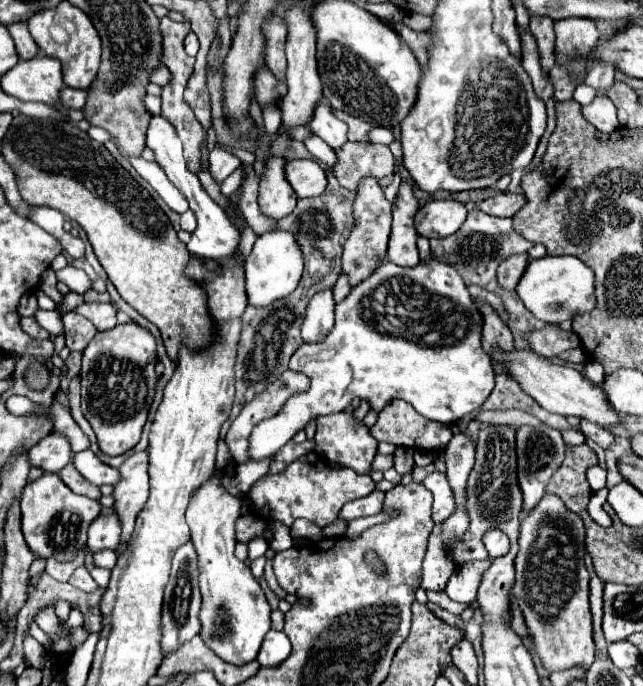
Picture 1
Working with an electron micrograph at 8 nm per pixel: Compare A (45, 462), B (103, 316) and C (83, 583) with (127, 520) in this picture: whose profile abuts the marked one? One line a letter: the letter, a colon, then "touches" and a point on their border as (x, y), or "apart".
A: apart
B: apart
C: apart

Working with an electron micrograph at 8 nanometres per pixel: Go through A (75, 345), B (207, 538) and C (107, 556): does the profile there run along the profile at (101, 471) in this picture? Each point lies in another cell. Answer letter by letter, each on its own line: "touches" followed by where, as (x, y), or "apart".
A: apart
B: apart
C: apart

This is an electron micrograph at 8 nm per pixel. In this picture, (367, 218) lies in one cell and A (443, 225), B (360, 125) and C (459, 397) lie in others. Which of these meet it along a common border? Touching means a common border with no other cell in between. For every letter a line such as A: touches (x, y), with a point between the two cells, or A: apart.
A: apart
B: apart
C: touches (369, 275)

